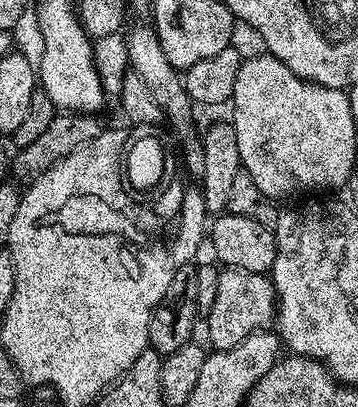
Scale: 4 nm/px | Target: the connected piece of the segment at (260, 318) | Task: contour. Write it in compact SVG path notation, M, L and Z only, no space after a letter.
M228 267L219 270L218 276L220 285L216 285L216 301L212 301L212 309L205 312L204 319L209 346L215 351L223 351L240 345L251 331L265 331L275 322L278 295L274 292L273 278L266 273Z

